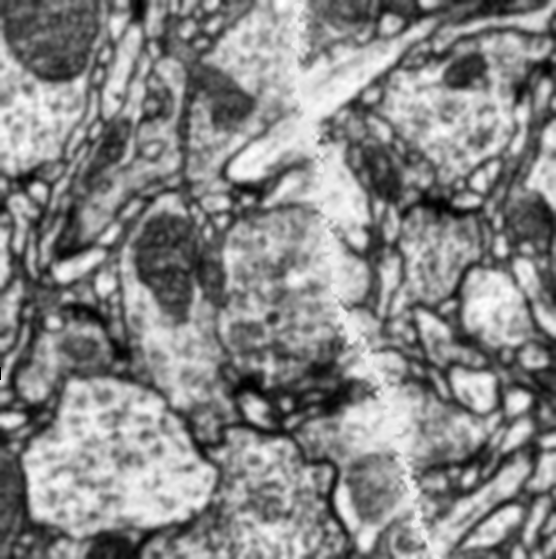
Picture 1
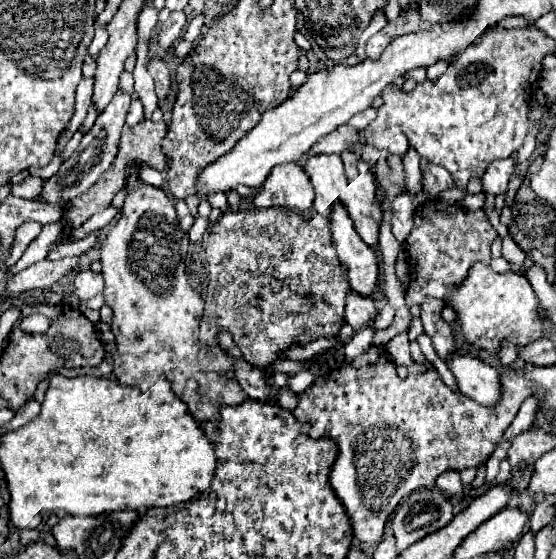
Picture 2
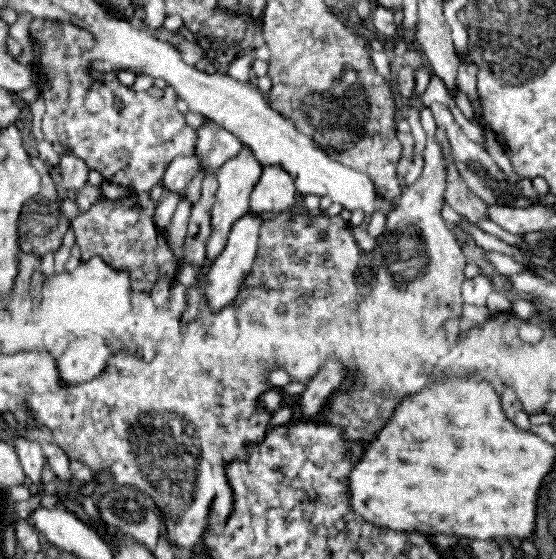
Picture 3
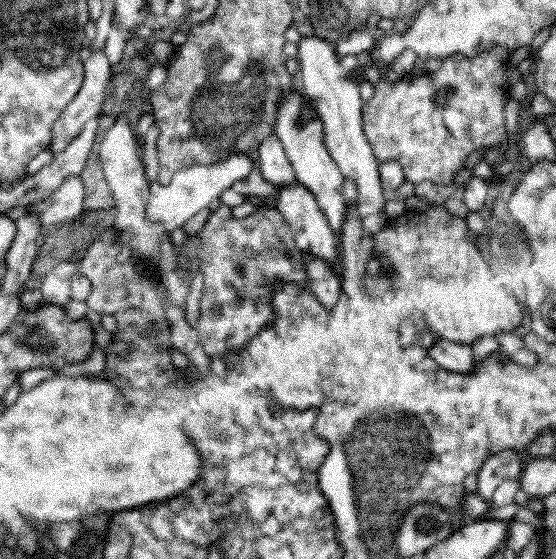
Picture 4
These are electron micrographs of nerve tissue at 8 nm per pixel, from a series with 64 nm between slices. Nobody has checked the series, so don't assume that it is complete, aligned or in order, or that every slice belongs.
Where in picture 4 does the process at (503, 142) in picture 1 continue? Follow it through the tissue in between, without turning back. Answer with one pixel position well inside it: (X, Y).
(431, 122)

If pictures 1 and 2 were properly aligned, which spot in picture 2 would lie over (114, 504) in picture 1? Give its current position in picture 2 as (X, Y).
(120, 483)

